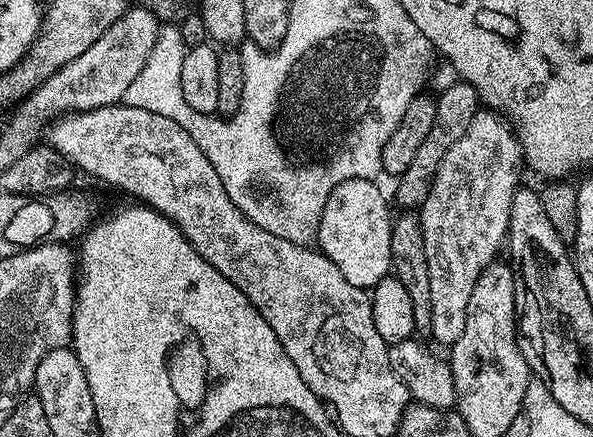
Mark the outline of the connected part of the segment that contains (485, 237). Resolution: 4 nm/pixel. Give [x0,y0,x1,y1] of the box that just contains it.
[417,110,523,346]

